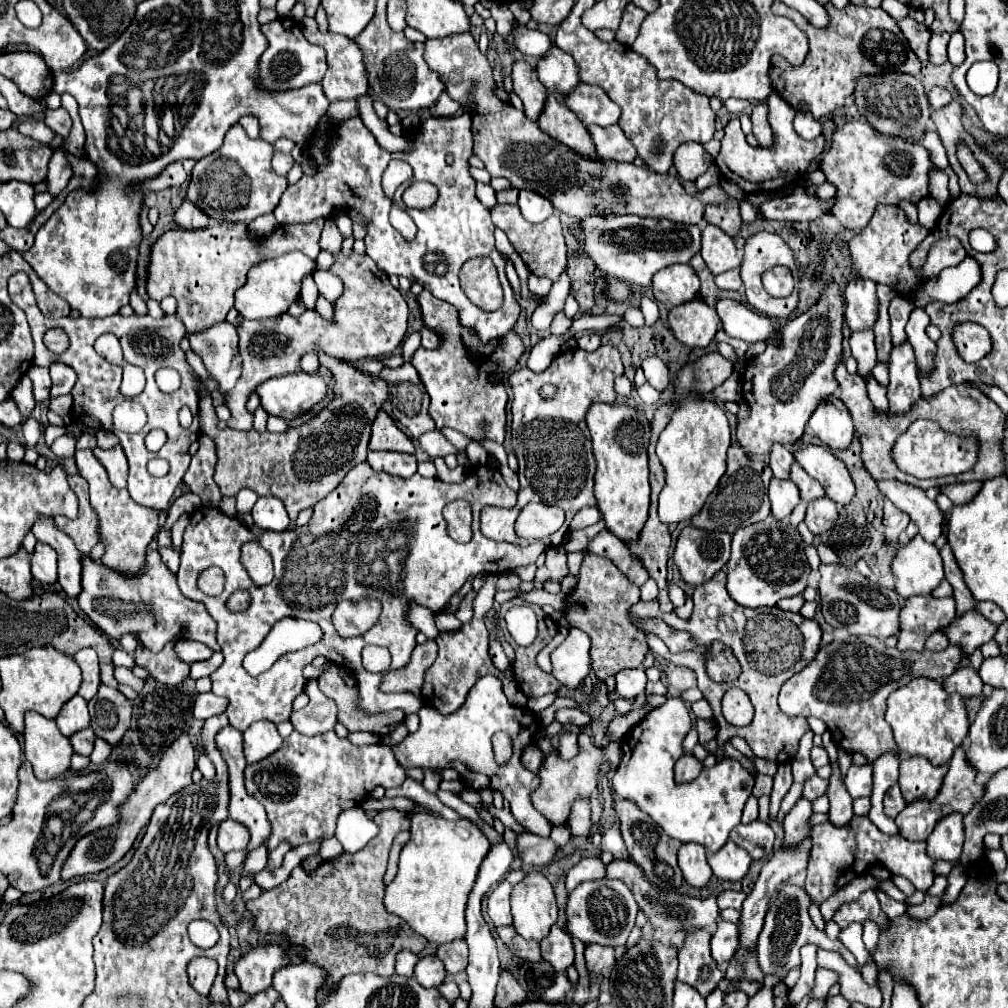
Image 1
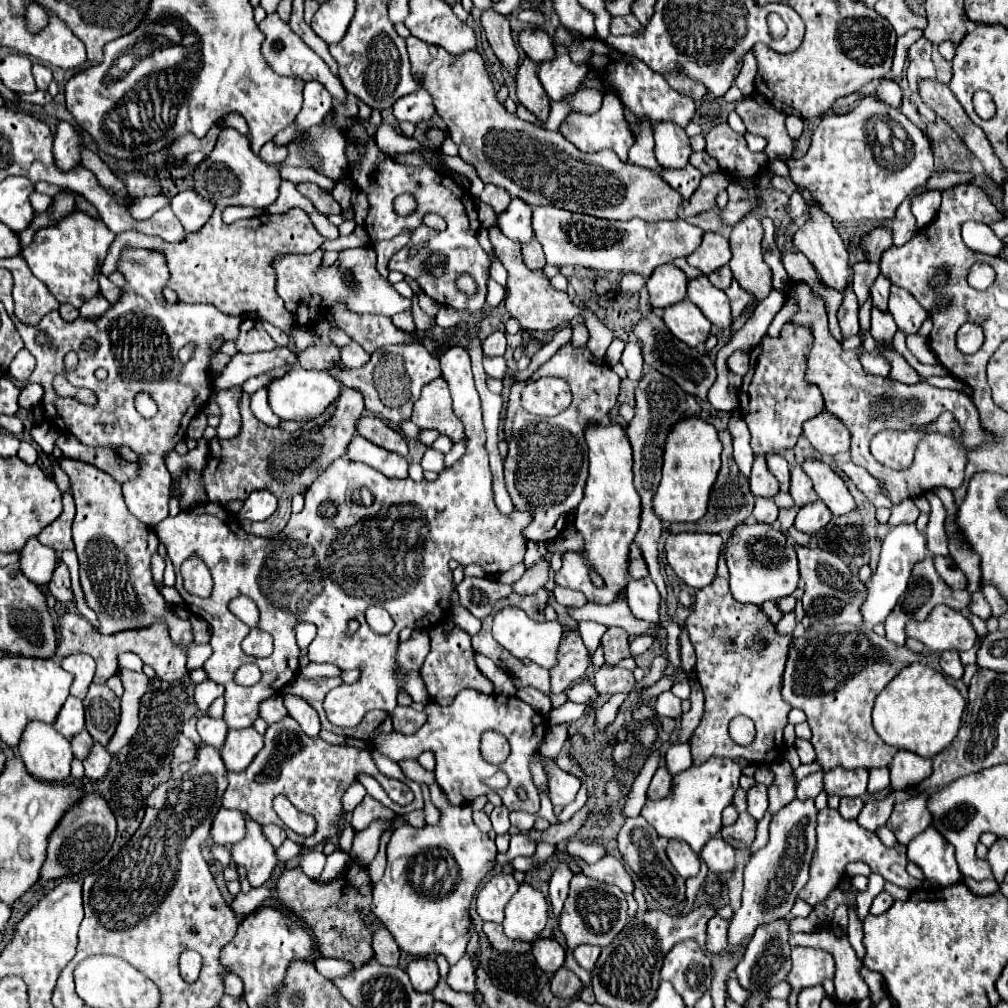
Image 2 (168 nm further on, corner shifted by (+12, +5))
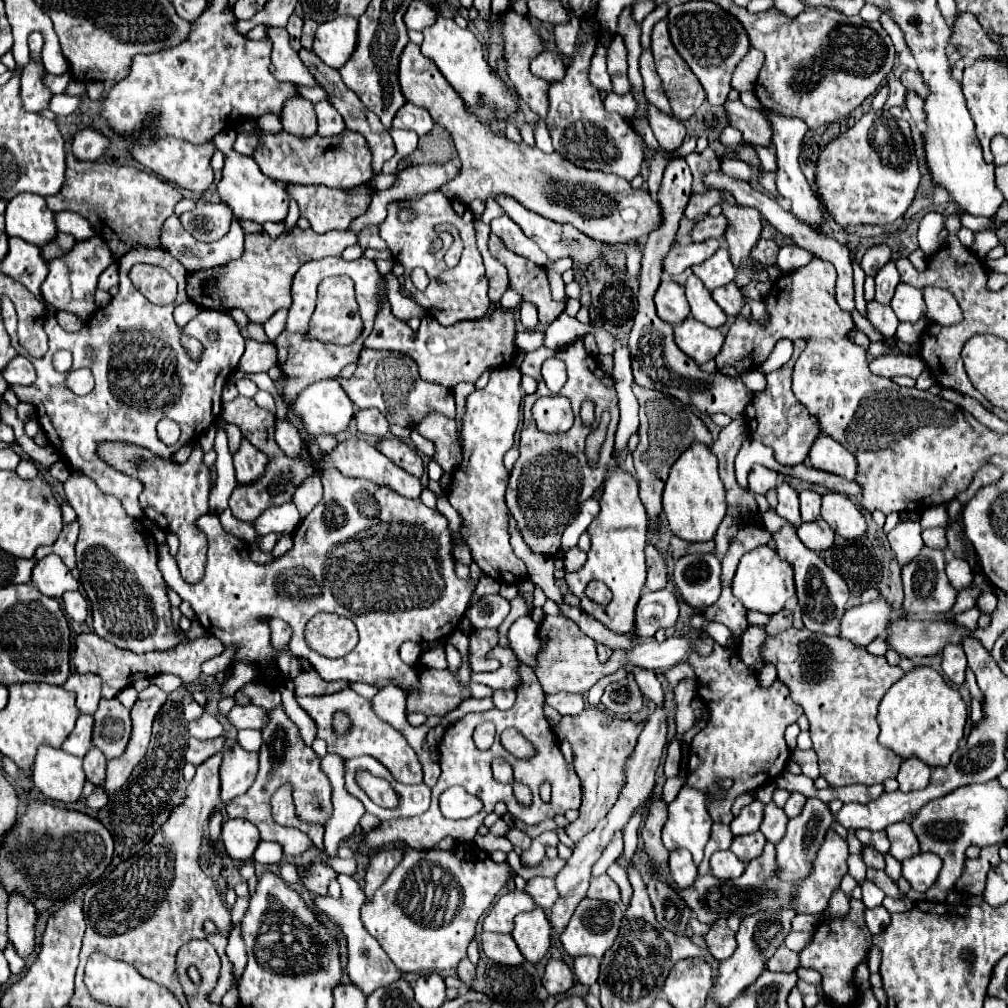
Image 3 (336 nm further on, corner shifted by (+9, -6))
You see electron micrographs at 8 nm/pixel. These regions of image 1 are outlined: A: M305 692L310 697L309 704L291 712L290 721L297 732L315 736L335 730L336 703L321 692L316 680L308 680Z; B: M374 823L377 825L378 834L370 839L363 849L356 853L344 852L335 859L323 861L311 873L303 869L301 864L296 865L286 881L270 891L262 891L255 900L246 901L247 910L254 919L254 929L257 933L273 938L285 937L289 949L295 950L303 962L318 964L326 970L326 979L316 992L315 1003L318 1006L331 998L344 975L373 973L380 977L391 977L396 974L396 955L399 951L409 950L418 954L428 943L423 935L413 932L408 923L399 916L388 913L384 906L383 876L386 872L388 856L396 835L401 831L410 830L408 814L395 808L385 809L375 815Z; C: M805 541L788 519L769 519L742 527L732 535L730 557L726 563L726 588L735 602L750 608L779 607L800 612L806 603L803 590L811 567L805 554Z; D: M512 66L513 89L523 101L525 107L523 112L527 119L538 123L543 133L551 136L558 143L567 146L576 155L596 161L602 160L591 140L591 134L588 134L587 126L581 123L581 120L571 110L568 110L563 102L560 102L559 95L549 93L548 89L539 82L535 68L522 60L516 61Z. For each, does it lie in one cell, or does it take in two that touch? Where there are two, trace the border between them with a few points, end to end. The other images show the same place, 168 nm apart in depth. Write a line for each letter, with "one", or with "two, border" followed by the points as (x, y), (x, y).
A: one
B: one
C: two, border (802, 594), (782, 598), (776, 605)
D: two, border (549, 93), (546, 96), (546, 101), (536, 122)

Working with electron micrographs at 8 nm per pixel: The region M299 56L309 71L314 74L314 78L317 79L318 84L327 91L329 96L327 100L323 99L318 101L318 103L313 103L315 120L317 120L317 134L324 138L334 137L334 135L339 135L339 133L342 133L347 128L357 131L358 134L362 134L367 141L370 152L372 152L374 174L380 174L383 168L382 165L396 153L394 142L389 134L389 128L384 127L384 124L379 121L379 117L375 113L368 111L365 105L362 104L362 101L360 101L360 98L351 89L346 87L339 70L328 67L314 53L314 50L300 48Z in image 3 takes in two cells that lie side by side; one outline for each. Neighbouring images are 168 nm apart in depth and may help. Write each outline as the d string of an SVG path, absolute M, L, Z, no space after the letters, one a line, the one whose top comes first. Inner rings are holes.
M300 48L299 56L302 58L302 62L305 63L309 71L314 74L314 78L317 79L318 84L327 91L330 104L334 105L338 113L342 115L346 127L363 135L367 141L370 152L372 152L374 174L380 174L383 168L382 165L396 153L394 142L389 134L389 128L384 127L384 124L379 121L379 117L376 116L375 113L368 111L365 105L362 104L362 101L360 101L360 98L358 98L351 89L346 87L339 70L328 67L328 65L326 65L324 61L321 61L320 57L314 53L314 50Z
M329 99L313 103L315 120L317 120L317 134L320 137L334 137L347 129L342 115L338 113Z

